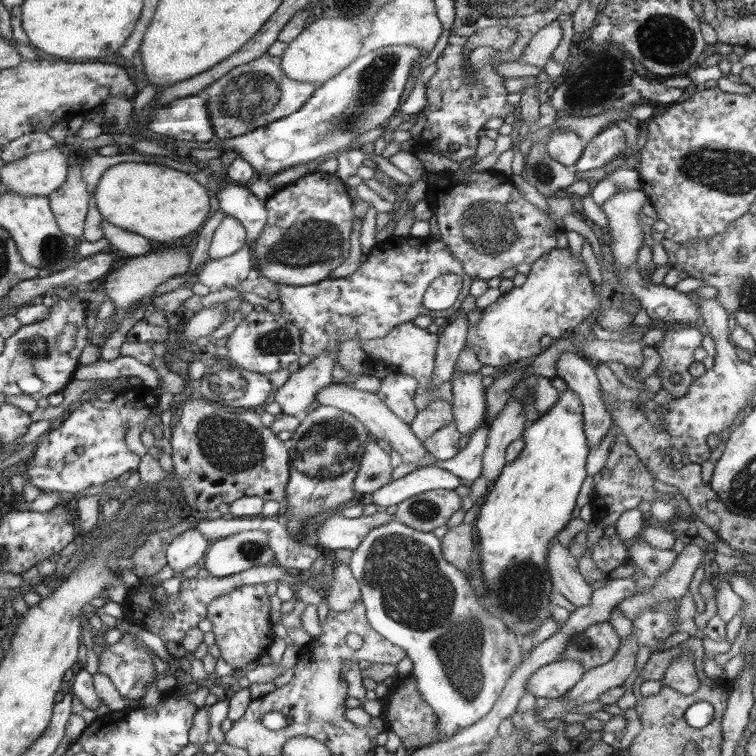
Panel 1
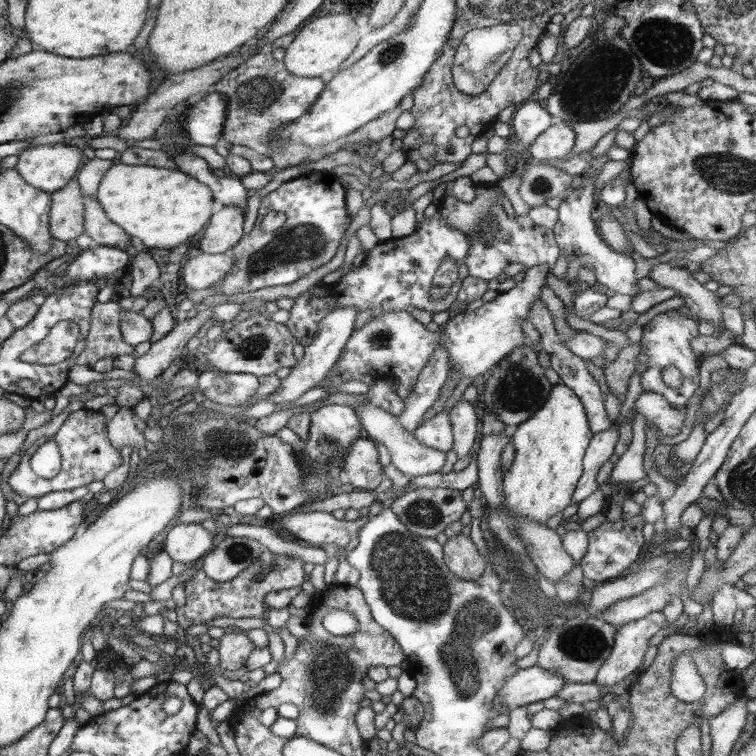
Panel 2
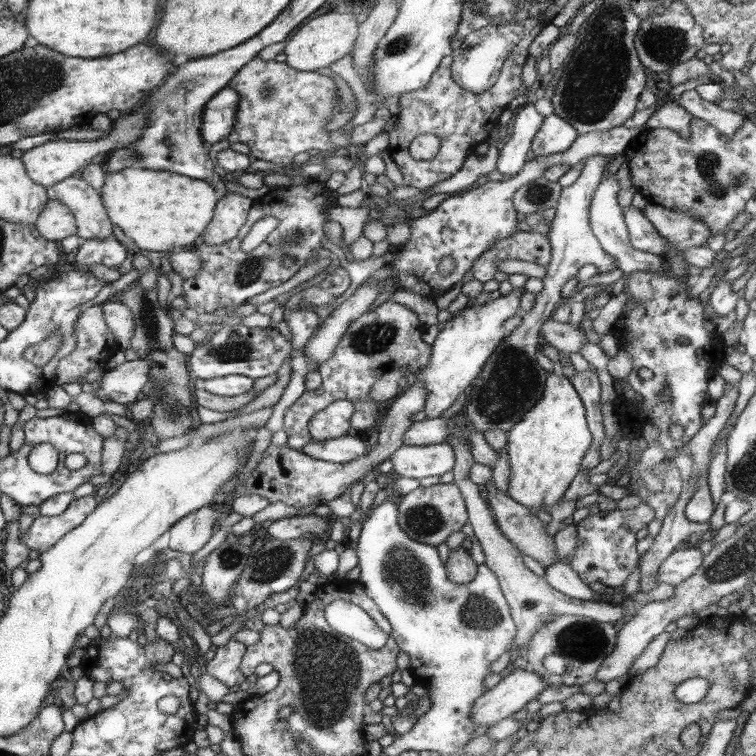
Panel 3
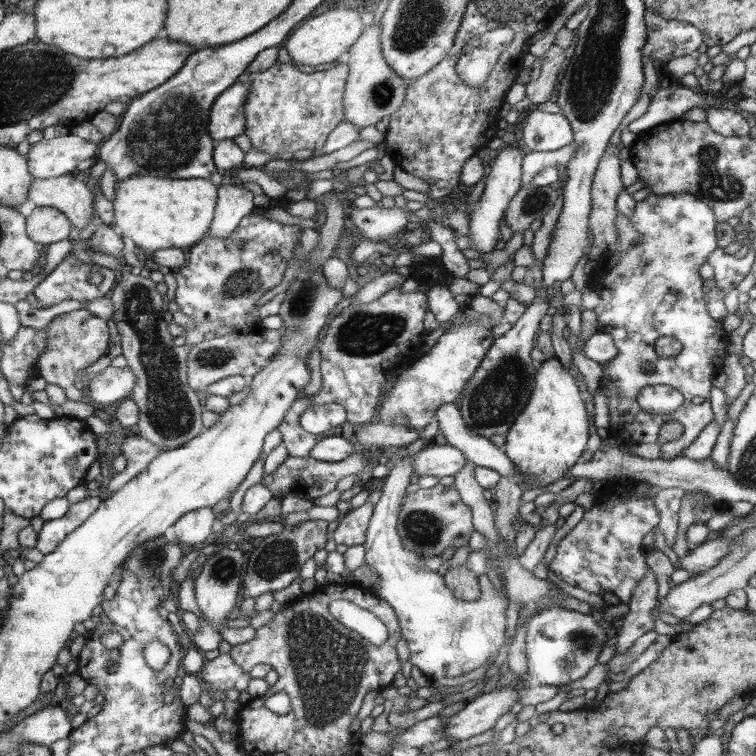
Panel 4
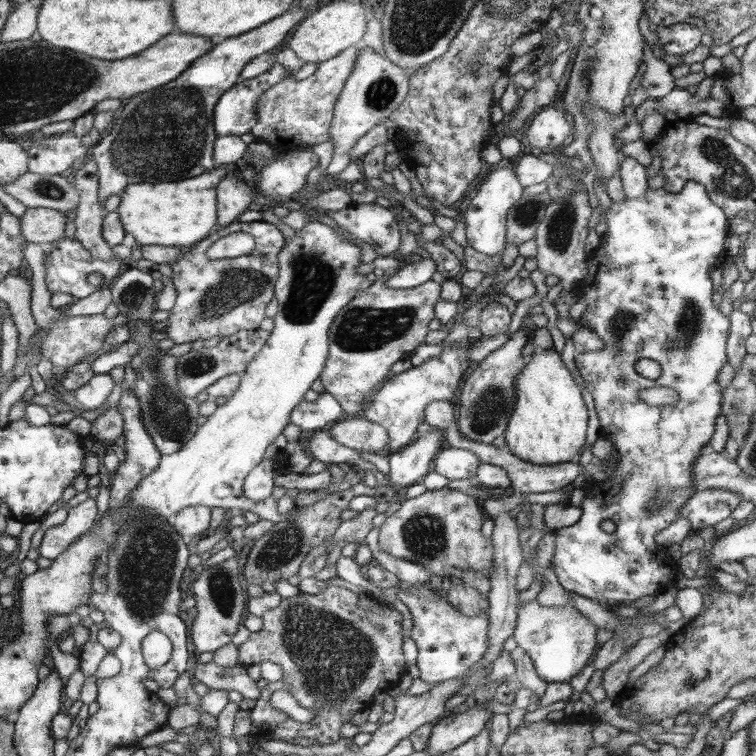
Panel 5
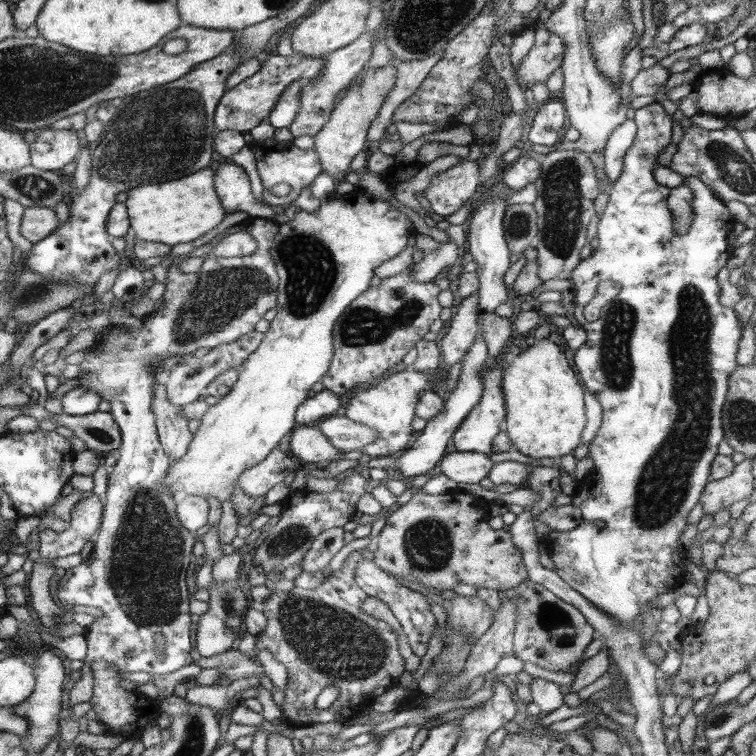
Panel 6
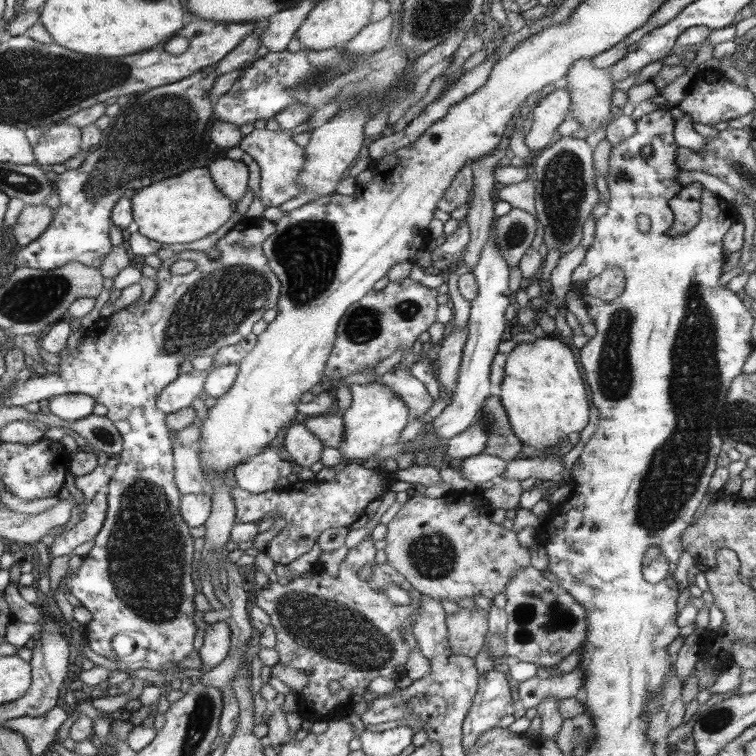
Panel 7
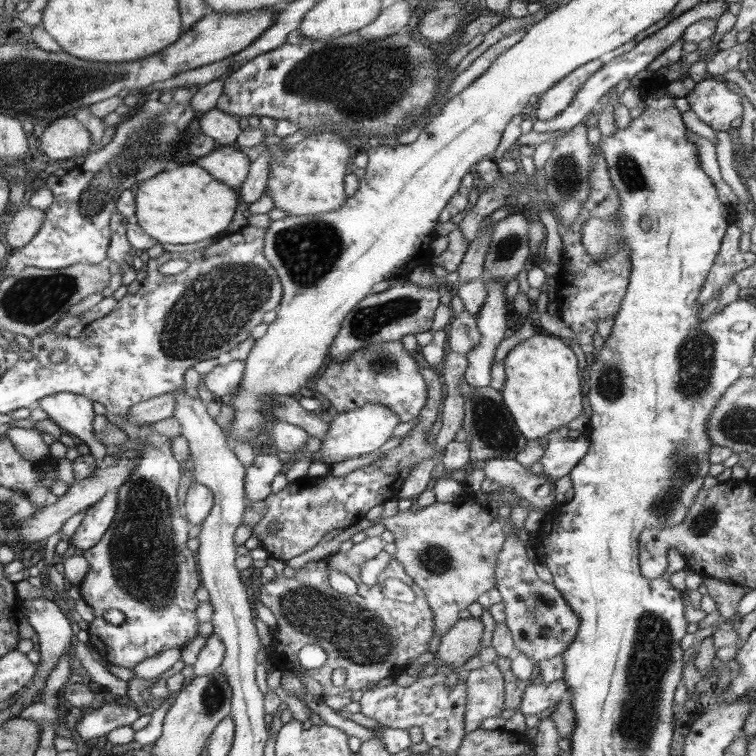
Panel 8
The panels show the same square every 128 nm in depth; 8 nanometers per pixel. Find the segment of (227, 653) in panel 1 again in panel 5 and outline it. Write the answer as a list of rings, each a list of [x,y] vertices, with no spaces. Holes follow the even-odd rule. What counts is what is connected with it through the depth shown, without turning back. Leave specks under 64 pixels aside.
[[[214,661],[208,663],[198,662],[194,672],[195,682],[204,682],[209,689],[237,690],[242,697],[258,701],[261,691],[258,684],[246,673],[247,666],[232,666],[222,668]]]

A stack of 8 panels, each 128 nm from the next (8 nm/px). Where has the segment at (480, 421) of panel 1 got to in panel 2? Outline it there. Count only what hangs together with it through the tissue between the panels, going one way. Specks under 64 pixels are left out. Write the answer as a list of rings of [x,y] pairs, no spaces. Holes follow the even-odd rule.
[[[462,398],[456,401],[449,412],[453,435],[451,451],[458,455],[458,460],[463,460],[472,453],[480,432],[480,420],[474,406],[474,402]]]

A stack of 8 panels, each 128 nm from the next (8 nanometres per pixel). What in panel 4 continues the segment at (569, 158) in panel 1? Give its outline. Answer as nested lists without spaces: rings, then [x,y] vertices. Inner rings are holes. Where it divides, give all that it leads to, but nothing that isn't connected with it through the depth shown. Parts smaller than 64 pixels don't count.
[[[535,110],[524,119],[523,140],[532,151],[555,151],[574,140],[573,128],[561,112]]]

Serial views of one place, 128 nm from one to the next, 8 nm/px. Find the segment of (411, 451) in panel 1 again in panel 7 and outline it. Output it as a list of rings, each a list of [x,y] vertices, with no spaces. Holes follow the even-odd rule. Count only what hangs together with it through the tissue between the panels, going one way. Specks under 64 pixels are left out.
[[[483,453],[466,458],[461,462],[460,473],[464,476],[464,479],[472,481],[477,486],[484,482],[500,480],[507,469],[506,461]]]

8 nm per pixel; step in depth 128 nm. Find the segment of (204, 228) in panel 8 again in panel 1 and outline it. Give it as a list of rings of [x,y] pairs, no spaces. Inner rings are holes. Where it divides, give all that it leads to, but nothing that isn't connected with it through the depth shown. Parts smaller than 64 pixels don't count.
[[[120,162],[108,168],[96,184],[94,203],[103,220],[144,236],[158,246],[196,232],[212,212],[208,190],[194,178],[174,168],[142,162]]]

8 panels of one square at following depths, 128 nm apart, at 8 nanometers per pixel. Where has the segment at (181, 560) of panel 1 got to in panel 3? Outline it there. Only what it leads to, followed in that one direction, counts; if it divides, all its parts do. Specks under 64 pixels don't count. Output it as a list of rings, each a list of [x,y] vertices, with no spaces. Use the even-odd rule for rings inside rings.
[[[203,507],[189,514],[169,528],[170,549],[184,554],[195,554],[212,538],[216,518],[221,515],[217,507]]]

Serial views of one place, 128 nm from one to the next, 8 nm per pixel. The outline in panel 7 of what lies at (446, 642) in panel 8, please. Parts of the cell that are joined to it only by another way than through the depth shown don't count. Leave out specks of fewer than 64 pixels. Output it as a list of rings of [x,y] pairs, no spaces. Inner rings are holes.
[[[477,605],[472,609],[460,608],[454,614],[446,614],[452,652],[474,659],[486,640],[488,620],[489,612]]]

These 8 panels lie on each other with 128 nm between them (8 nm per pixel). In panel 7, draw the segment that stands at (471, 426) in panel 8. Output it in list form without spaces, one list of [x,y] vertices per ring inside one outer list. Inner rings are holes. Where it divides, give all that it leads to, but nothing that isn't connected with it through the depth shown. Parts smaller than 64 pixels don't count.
[[[490,395],[479,411],[479,422],[483,423],[487,440],[483,454],[496,456],[506,462],[520,459],[524,444],[512,431],[502,401],[497,395]]]

